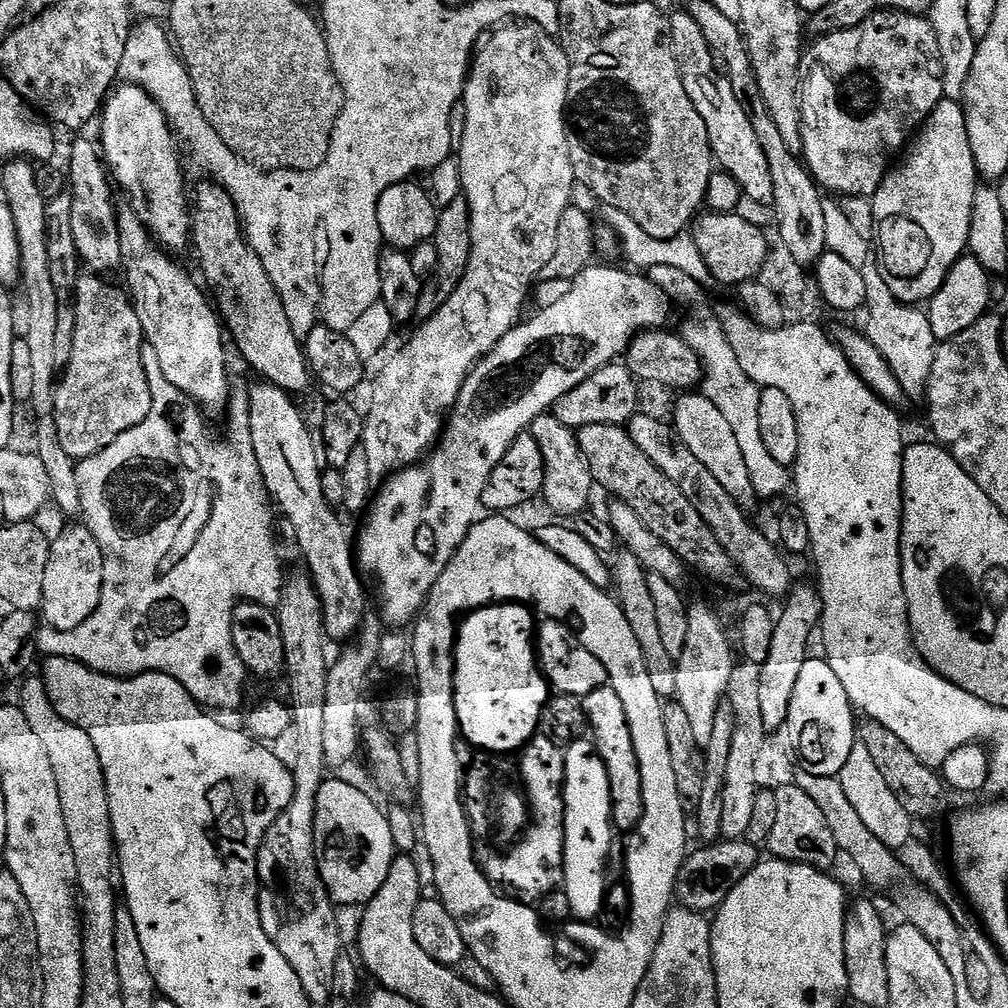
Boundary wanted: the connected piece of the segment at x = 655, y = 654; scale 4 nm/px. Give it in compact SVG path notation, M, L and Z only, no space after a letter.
M617 551L614 559L610 564L614 596L626 614L626 622L630 622L630 630L634 630L634 638L638 638L638 646L642 649L642 658L646 658L646 674L650 674L654 694L661 698L675 697L678 690L677 657L671 656L662 642L662 630L658 626L658 609L654 607L654 597L650 594L649 573L642 566L642 562L638 562L638 558L628 551Z

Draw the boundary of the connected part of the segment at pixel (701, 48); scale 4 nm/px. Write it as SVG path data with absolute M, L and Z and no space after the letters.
M686 10L671 13L672 53L680 67L682 86L686 86L686 94L690 94L690 102L694 102L694 110L702 114L702 122L706 122L706 134L710 138L710 146L715 163L725 172L729 172L738 182L741 193L760 204L771 205L774 198L774 182L770 182L770 166L766 166L766 154L762 154L762 145L750 127L750 118L738 98L734 98L734 90L730 90L727 76L714 70L715 59L710 46L704 37L702 26L694 22L692 15Z

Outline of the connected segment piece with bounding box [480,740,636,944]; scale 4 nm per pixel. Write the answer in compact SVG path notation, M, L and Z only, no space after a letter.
M576 740L570 748L568 748L568 840L564 842L566 846L566 856L564 856L564 868L560 866L560 882L550 888L548 892L542 894L526 894L526 900L516 900L516 898L504 898L504 890L498 884L492 884L488 880L488 872L480 868L480 880L484 880L484 884L488 884L488 892L492 892L492 896L496 896L496 900L508 900L508 904L516 904L516 908L524 908L524 912L532 912L532 920L536 920L536 928L540 928L540 936L548 936L548 940L559 944L562 938L566 938L568 928L596 928L596 932L600 932L600 936L608 936L608 940L620 940L624 936L624 932L628 932L628 928L632 928L632 912L636 912L636 892L632 889L632 856L630 852L630 842L633 832L626 832L624 826L608 826L606 822L618 812L616 810L616 800L614 800L614 782L612 782L612 774L610 774L610 766L606 762L606 756L602 754L602 748L598 748L598 744L592 744L590 740Z

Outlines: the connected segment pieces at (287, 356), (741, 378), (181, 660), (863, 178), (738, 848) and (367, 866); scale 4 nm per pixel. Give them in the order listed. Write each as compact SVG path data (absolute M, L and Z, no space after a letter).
M201 179L201 184L196 188L196 196L194 192L194 211L192 217L192 234L190 237L191 247L196 247L196 256L200 259L200 268L204 271L203 283L210 289L211 299L214 301L215 307L220 313L221 321L226 325L227 335L236 343L236 348L240 351L240 356L257 372L261 381L278 386L286 393L297 394L296 392L304 392L308 388L308 383L313 383L314 377L308 366L308 357L304 355L304 346L301 337L294 334L294 326L290 326L290 318L286 318L286 306L282 306L282 298L278 294L278 290L274 290L274 284L270 282L270 274L266 274L266 266L262 266L262 262L258 258L258 254L254 254L254 250L249 246L248 239L244 237L244 225L240 222L238 214L238 206L234 206L234 198L230 198L230 194L221 184L213 182L211 179Z
M700 308L696 316L688 320L688 325L682 329L684 341L698 354L698 358L704 367L702 381L702 394L714 406L718 406L719 412L730 422L734 429L738 446L742 450L742 459L746 462L746 471L750 474L750 482L754 486L757 497L761 501L768 500L771 496L780 496L784 491L791 489L794 484L794 476L789 468L782 466L782 462L770 458L770 450L766 450L766 441L762 439L762 429L758 423L758 402L761 389L750 378L746 378L746 370L738 363L738 358L731 348L730 342L724 333L724 327L716 319L711 311Z
M151 354L145 355L144 365L152 394L150 414L141 424L126 430L126 434L118 434L118 438L114 438L114 442L110 442L106 450L79 461L76 465L78 490L82 494L82 516L86 526L98 538L98 544L104 551L104 581L102 582L102 602L98 602L98 610L94 610L94 614L90 614L90 618L86 618L82 626L70 630L72 636L68 636L66 658L82 662L86 667L93 668L95 672L105 672L107 676L137 676L143 672L165 672L168 676L182 678L185 690L196 699L197 704L212 710L236 708L244 700L244 679L249 679L250 673L234 646L232 615L237 603L243 600L275 609L279 599L282 598L286 579L286 571L284 572L283 566L280 565L280 556L276 553L276 540L272 537L274 508L270 503L268 490L264 485L258 458L254 454L252 445L248 392L242 390L242 392L231 393L232 437L229 438L228 444L223 444L220 440L212 440L211 434L204 429L205 413L201 411L196 401L188 397L178 386L174 386L174 382L170 382L166 374L162 374L162 366L158 366L158 358Z
M877 11L866 18L866 22L850 30L819 37L815 43L802 57L802 159L821 189L840 192L841 197L871 198L880 189L880 183L888 175L888 169L898 153L913 139L914 133L928 119L934 106L945 99L938 38L924 16Z
M743 838L739 840L721 839L719 842L700 847L704 848L698 849L697 852L689 851L685 855L684 865L680 867L680 873L676 879L675 899L683 907L695 912L712 914L731 892L736 891L738 882L742 882L742 878L746 878L746 874L750 874L750 870L754 870L754 866L760 863L762 853L757 845Z
M325 779L316 800L316 817L313 822L313 842L318 870L327 892L337 907L367 905L382 890L386 874L394 859L394 845L390 834L390 822L385 809L379 808L366 793L344 780Z

